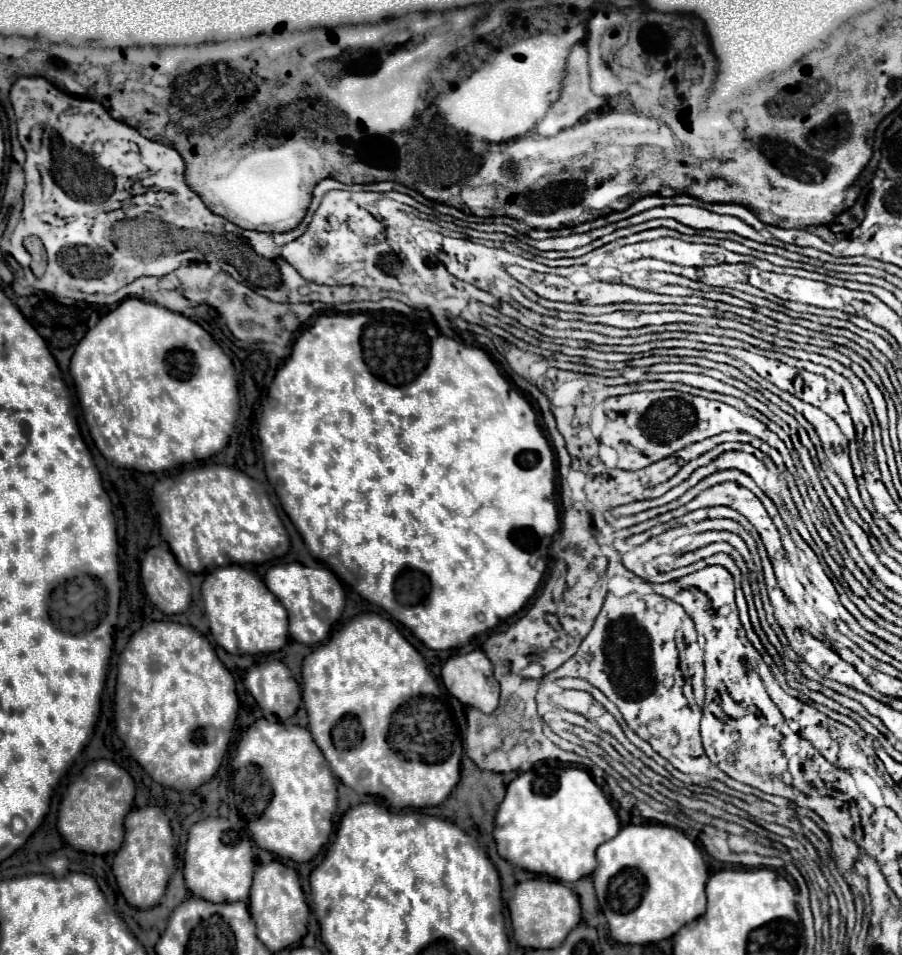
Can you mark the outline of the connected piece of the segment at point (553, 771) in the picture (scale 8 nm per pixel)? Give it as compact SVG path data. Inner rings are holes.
M537 765L531 771L521 773L507 785L507 795L495 815L493 837L497 841L499 855L507 859L511 865L517 865L533 873L549 875L557 881L577 881L593 873L593 869L597 867L597 847L613 839L619 833L619 829L621 825L616 811L585 769Z

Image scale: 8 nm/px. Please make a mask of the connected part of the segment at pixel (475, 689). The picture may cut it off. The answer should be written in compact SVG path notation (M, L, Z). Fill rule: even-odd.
M483 651L453 655L441 669L443 685L463 705L483 713L493 713L499 705L499 683L493 677L493 665Z

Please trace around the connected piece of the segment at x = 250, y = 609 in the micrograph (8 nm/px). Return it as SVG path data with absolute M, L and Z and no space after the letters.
M227 565L209 573L201 585L201 595L211 633L225 651L235 655L263 655L281 651L289 641L287 609L269 593L261 577L241 565Z

